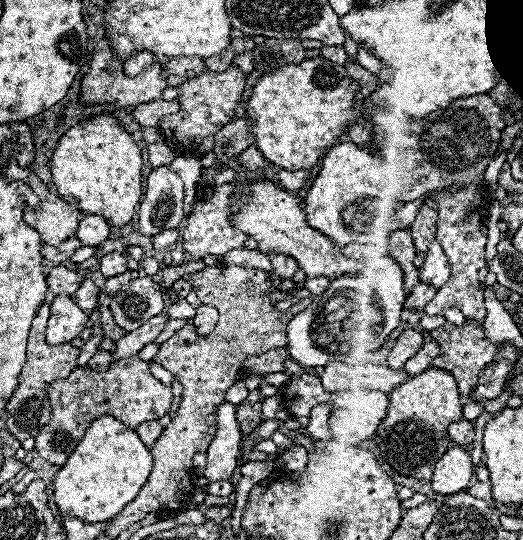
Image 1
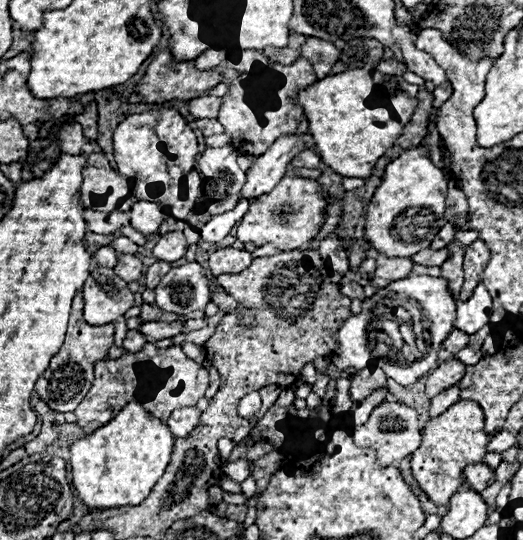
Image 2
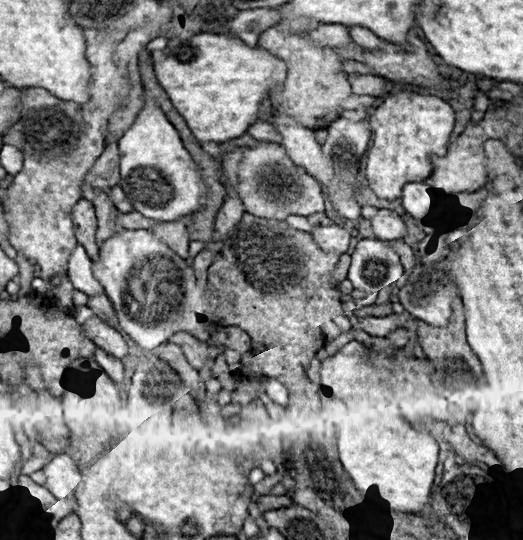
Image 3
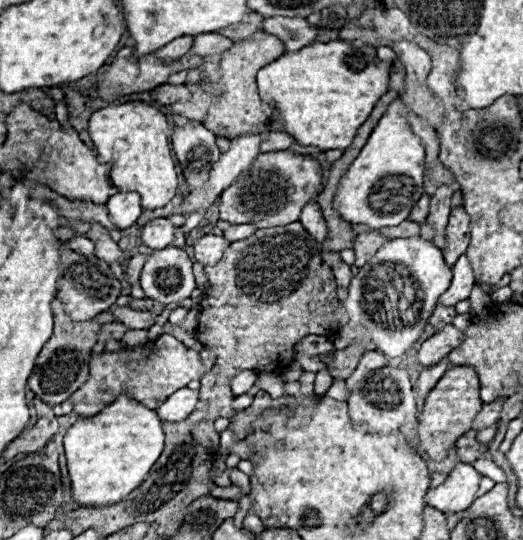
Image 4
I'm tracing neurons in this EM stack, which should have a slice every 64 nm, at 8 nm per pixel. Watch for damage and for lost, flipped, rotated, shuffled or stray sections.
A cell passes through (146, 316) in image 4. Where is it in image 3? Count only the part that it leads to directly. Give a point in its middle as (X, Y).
(373, 326)

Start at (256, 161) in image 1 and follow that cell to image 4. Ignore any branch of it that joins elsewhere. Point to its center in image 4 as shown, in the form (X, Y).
(272, 141)

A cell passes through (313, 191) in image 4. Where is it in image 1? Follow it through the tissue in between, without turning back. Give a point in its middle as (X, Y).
(209, 232)

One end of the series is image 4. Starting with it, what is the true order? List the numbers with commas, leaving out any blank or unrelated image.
4, 3, 2, 1

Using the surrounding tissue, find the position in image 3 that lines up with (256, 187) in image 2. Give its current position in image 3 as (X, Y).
(309, 160)

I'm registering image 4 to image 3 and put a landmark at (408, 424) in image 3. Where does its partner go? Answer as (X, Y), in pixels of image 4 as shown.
(93, 419)

